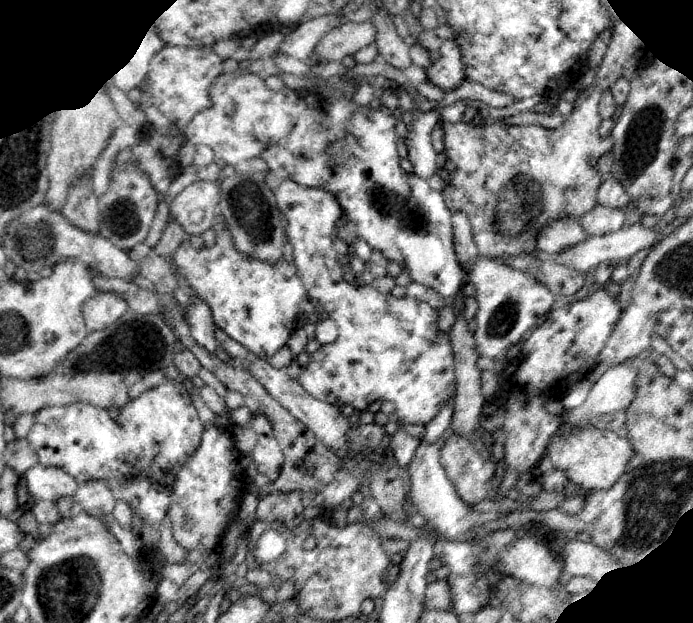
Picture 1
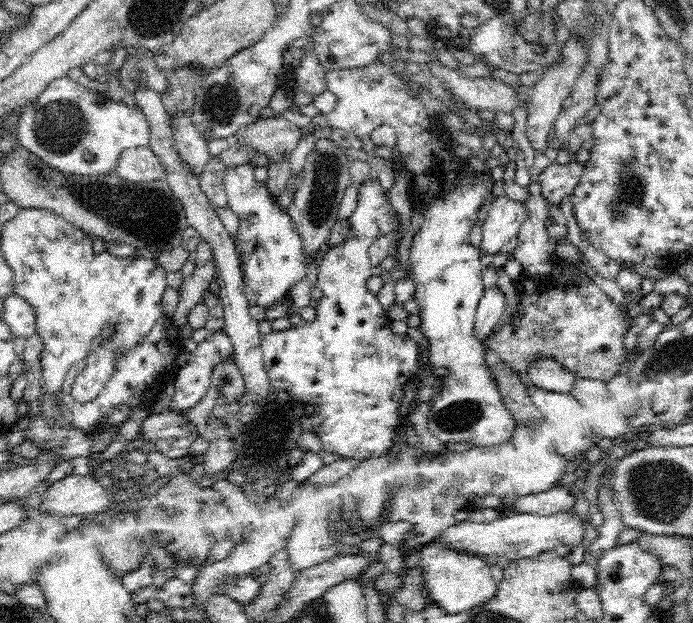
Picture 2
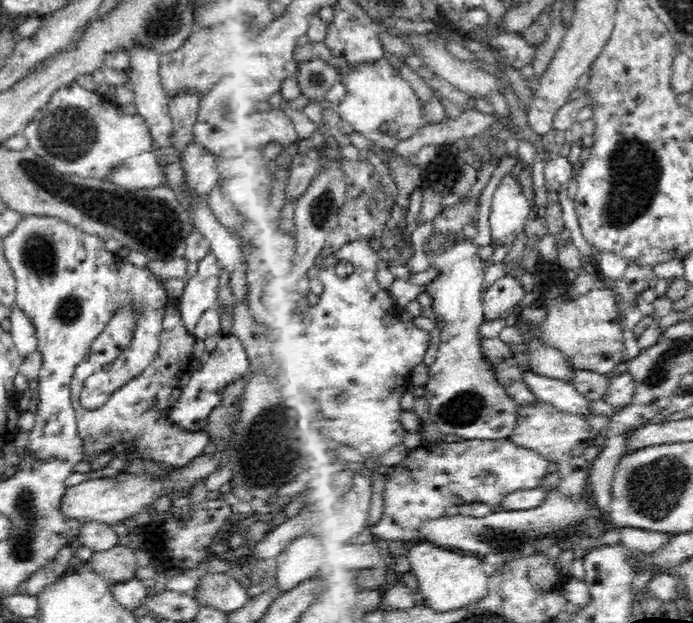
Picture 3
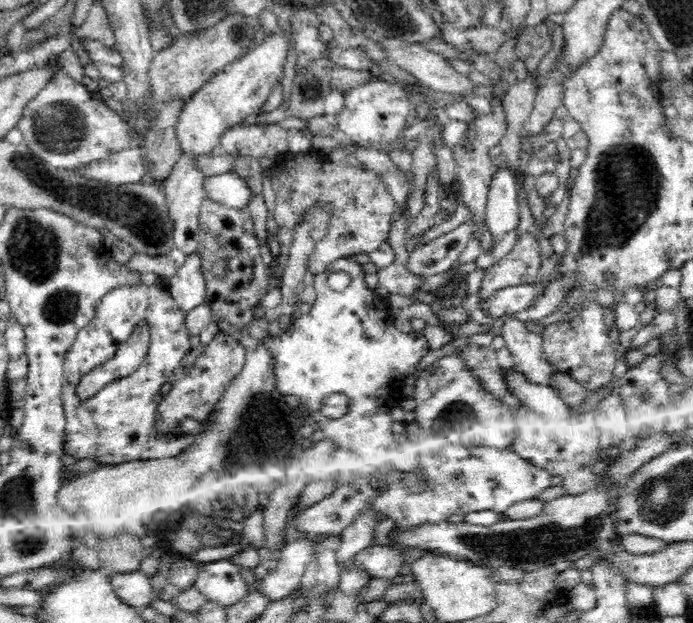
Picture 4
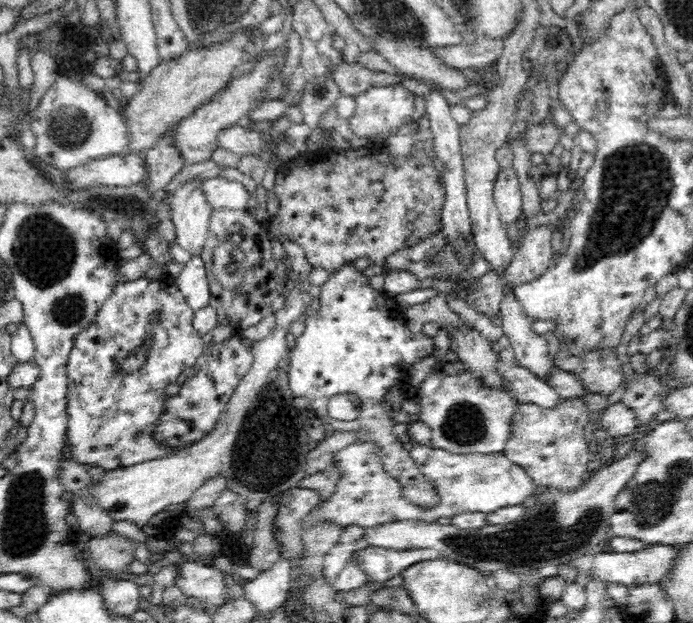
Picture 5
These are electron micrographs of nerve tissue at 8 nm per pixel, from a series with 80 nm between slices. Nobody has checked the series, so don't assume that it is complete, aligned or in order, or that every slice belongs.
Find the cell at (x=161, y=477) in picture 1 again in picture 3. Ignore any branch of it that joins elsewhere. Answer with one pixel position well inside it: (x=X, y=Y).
(x=69, y=285)

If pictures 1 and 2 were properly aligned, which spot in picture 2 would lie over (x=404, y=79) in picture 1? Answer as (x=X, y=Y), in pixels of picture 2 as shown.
(x=527, y=163)

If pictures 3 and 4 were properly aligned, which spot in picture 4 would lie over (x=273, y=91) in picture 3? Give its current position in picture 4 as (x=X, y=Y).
(x=267, y=100)

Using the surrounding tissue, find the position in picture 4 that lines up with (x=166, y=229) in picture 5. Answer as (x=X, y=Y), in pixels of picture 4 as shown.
(x=158, y=230)

